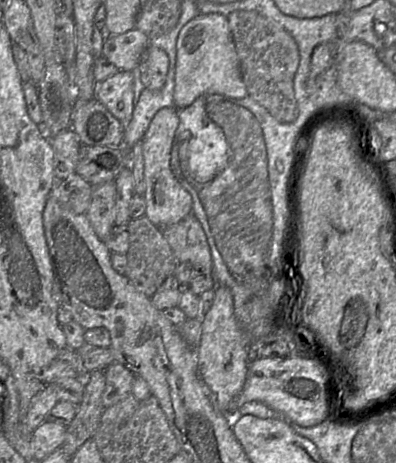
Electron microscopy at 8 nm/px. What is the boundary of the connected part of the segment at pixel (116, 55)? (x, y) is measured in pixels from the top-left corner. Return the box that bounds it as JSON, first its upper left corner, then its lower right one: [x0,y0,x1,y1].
[102,28,149,71]

